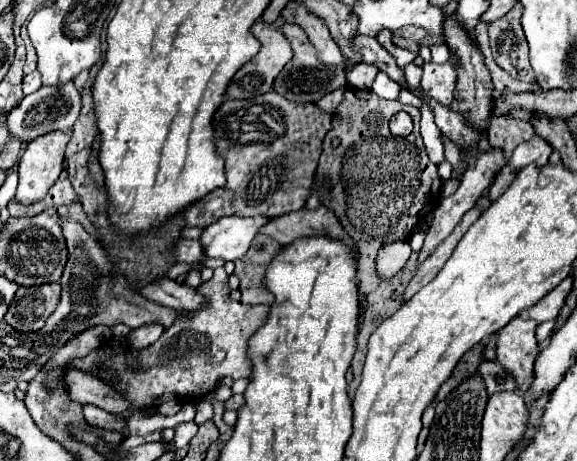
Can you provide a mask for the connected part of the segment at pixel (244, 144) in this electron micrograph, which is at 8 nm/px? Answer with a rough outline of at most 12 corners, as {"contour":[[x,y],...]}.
{"contour":[[275,90],[225,100],[227,186],[183,218],[305,206],[331,114]]}

